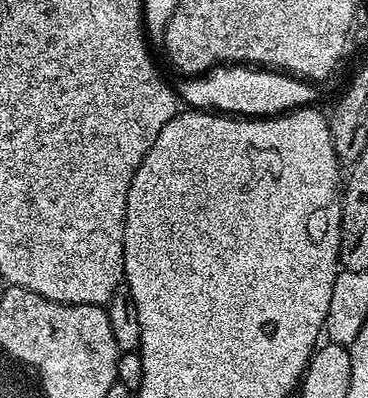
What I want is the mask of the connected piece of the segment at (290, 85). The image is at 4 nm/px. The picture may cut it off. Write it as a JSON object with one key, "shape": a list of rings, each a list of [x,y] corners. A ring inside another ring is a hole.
{"shape":[[[217,66],[203,74],[184,78],[178,96],[189,109],[211,110],[237,118],[275,118],[293,110],[301,112],[315,105],[316,92],[311,83],[276,70],[257,70],[252,66]]]}

